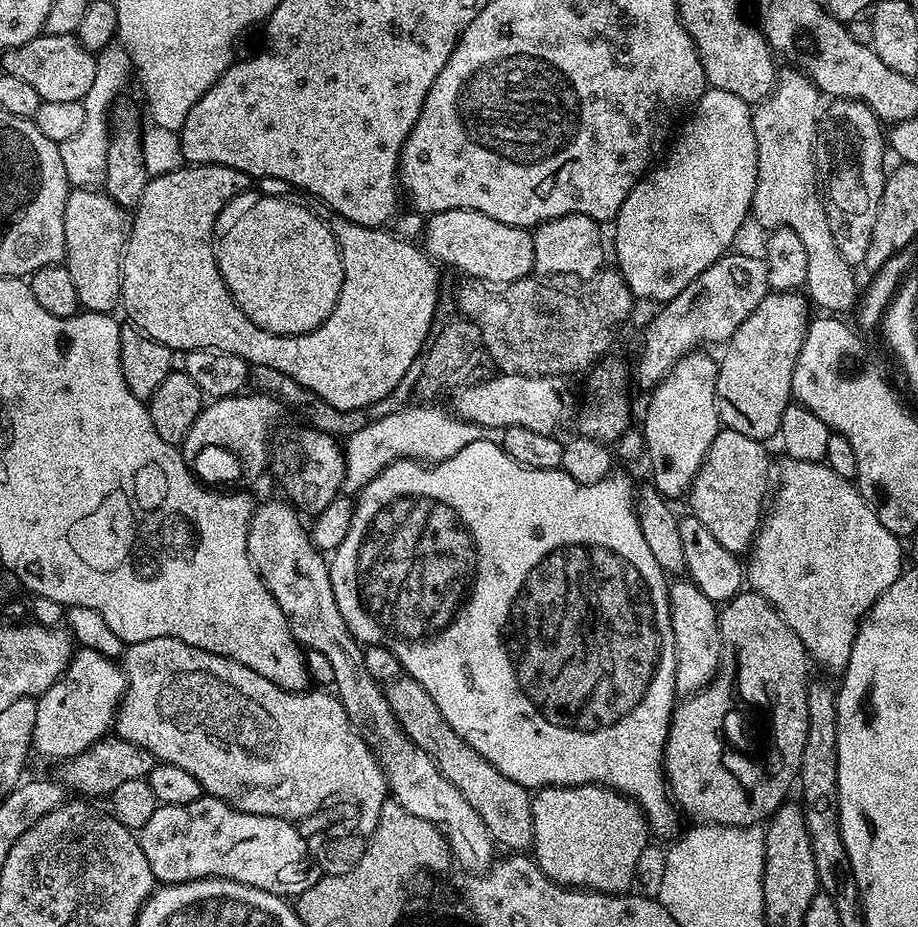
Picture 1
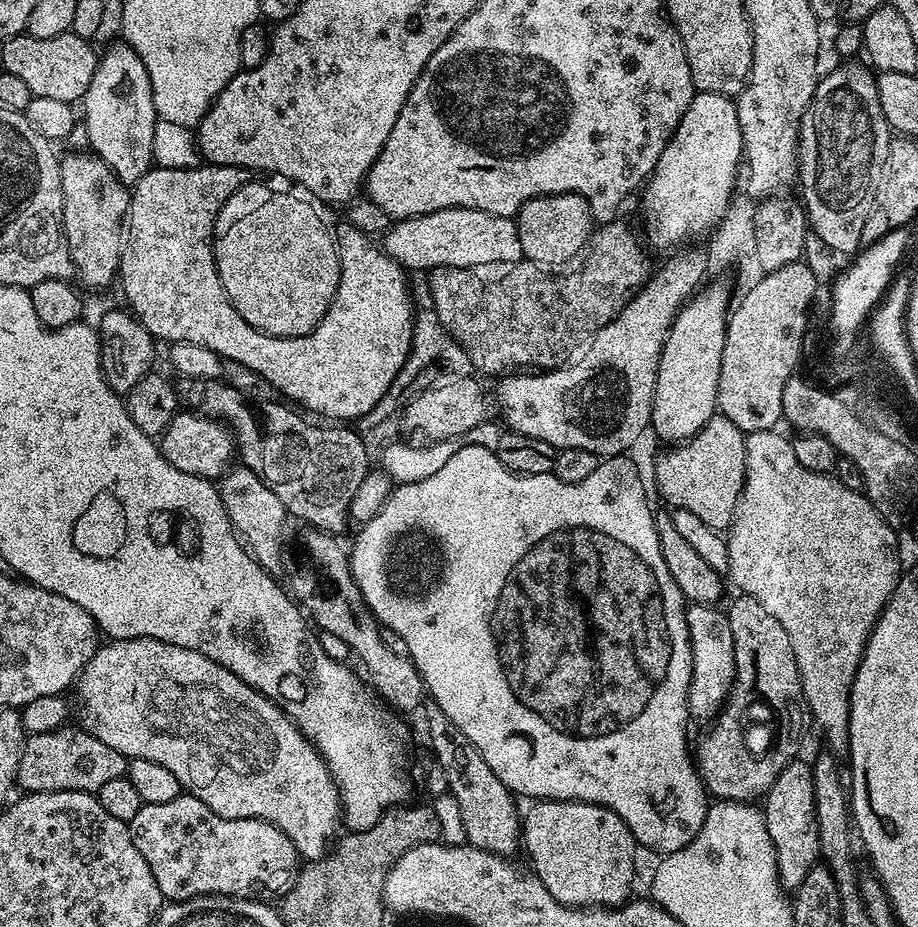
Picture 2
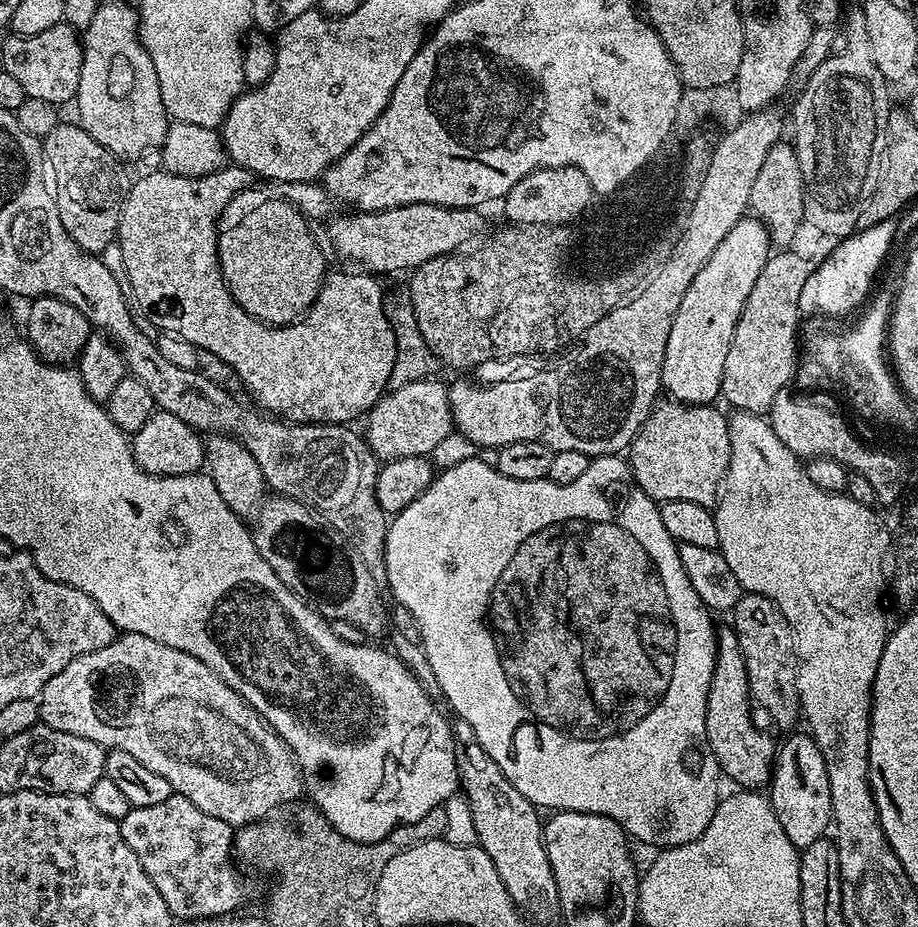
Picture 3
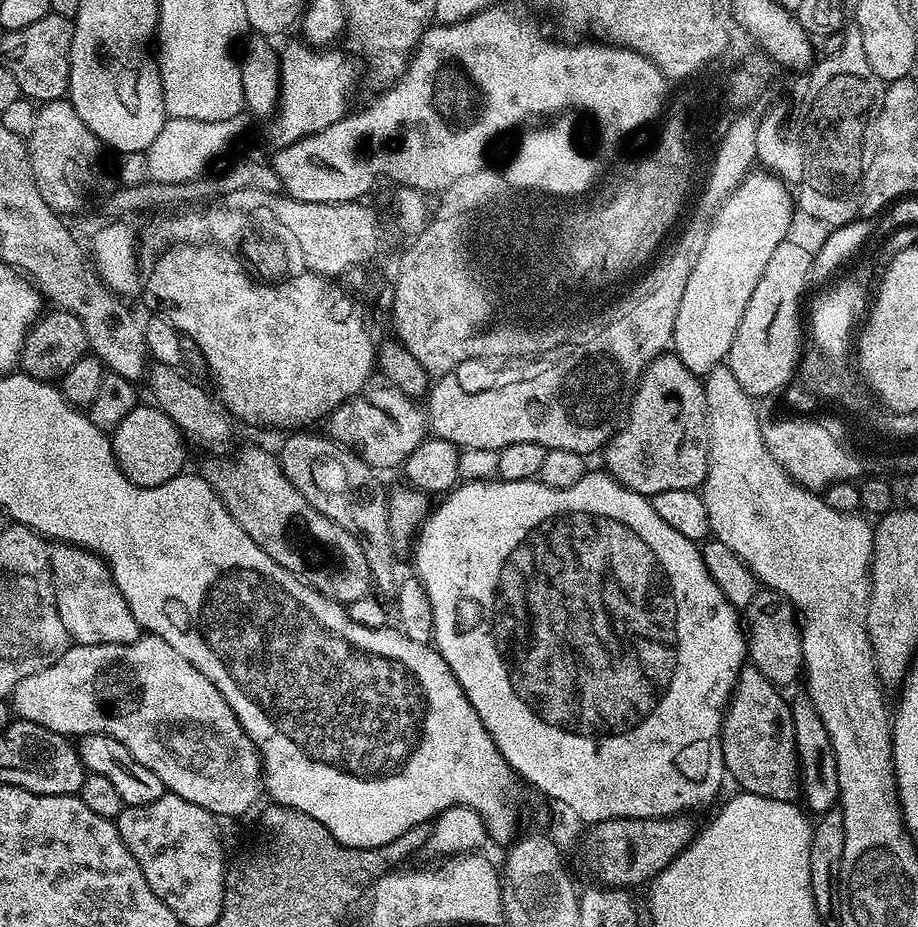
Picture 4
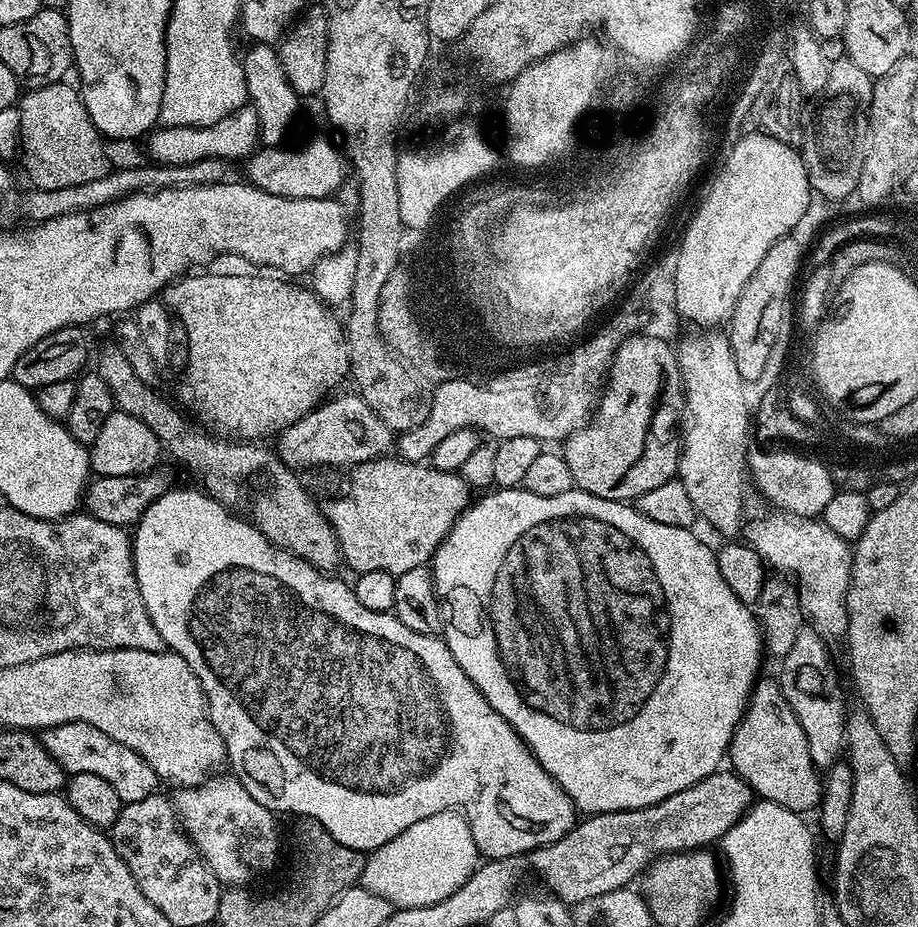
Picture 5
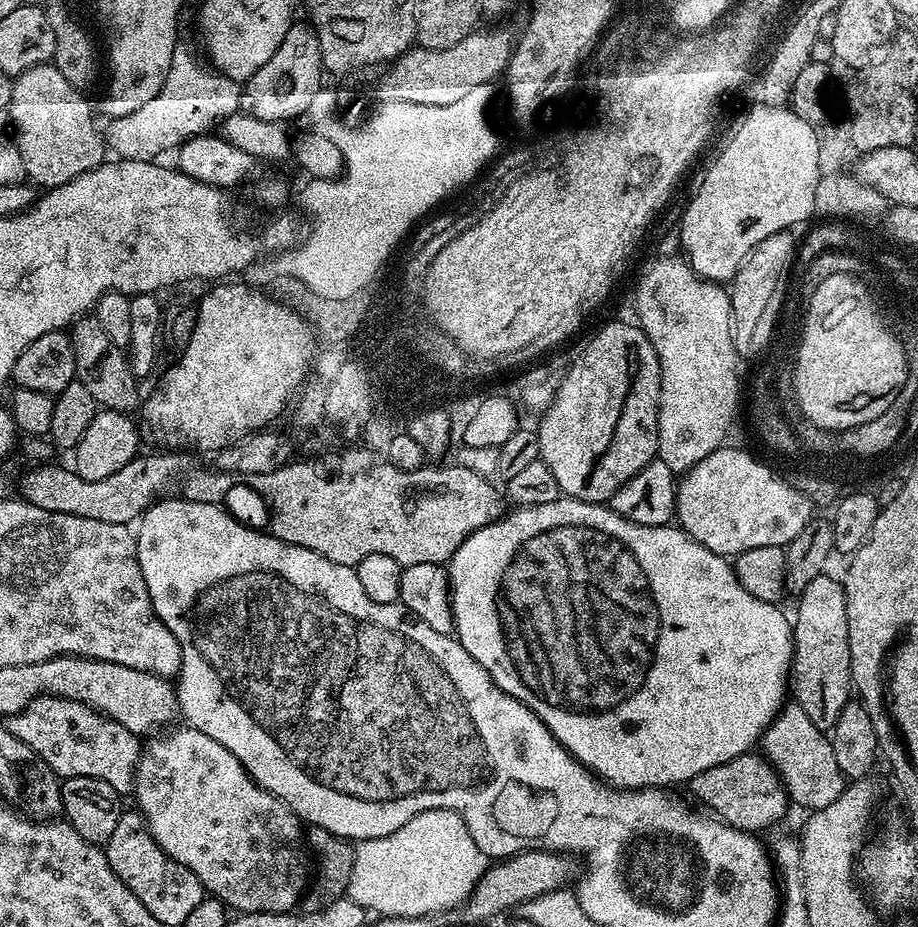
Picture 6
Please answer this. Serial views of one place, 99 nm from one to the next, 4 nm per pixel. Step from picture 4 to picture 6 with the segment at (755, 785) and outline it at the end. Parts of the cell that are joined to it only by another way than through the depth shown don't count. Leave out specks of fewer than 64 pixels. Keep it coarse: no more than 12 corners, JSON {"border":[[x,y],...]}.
{"border":[[785,703],[762,737],[789,801],[830,806],[846,781],[831,739]]}

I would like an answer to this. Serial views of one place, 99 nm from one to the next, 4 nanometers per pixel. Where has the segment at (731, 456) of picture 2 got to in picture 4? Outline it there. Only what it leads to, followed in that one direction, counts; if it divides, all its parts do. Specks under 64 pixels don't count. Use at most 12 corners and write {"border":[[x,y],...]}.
{"border":[[655,356],[603,449],[649,498],[708,477],[701,377]]}

